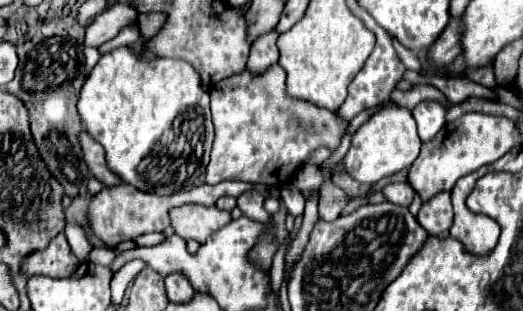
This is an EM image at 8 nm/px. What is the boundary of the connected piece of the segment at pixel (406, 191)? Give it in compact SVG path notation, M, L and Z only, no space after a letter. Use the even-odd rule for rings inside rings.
M388 183L382 189L382 195L386 197L386 201L396 203L396 205L410 205L412 197L414 197L414 189L410 183Z

